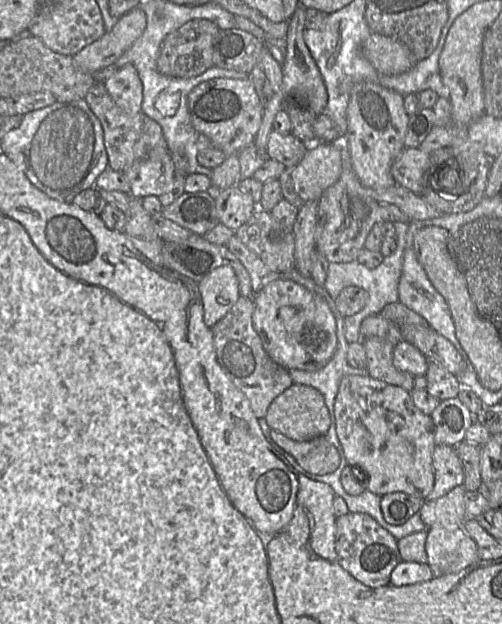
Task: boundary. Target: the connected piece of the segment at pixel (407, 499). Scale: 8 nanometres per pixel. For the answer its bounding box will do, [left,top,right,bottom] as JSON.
[380,492,428,525]

